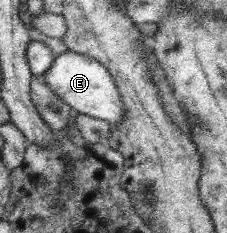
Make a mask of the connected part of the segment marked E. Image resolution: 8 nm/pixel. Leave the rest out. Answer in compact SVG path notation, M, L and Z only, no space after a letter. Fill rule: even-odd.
M65 50L63 53L54 55L53 64L41 77L53 94L57 94L69 105L69 108L75 109L77 113L108 121L111 125L119 124L122 120L123 102L119 97L114 77L111 77L106 67L94 58Z

